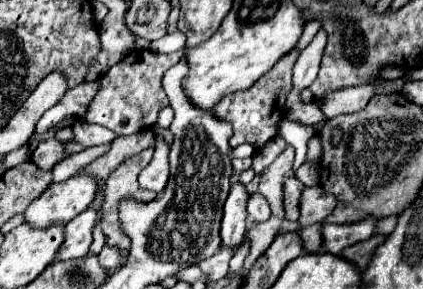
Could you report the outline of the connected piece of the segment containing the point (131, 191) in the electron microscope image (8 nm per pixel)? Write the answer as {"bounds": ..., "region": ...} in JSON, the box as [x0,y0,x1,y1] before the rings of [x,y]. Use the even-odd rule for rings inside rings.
{"bounds":[101,149,157,267],"region":[[[145,149],[137,155],[133,155],[131,159],[123,161],[101,185],[101,193],[103,193],[101,229],[105,235],[105,245],[113,245],[113,247],[121,249],[121,253],[123,253],[121,263],[119,263],[121,267],[125,265],[127,255],[129,255],[129,241],[117,225],[117,201],[121,201],[121,197],[133,197],[135,201],[147,203],[157,197],[155,193],[141,189],[137,183],[139,171],[151,161],[151,157],[153,157],[153,149]]]}

